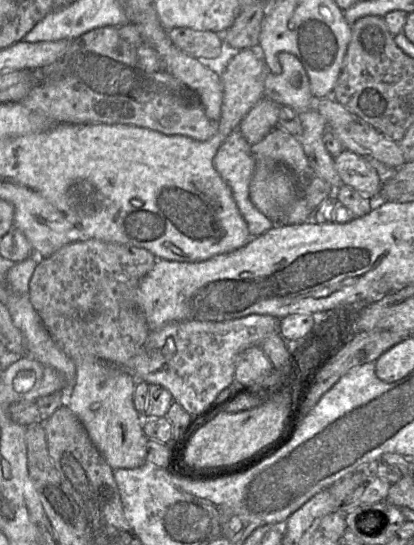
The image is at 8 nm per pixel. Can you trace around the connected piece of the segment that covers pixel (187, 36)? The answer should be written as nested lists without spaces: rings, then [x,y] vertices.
[[[176,27],[167,30],[167,33],[172,43],[191,57],[211,59],[221,54],[221,40],[218,32]]]

